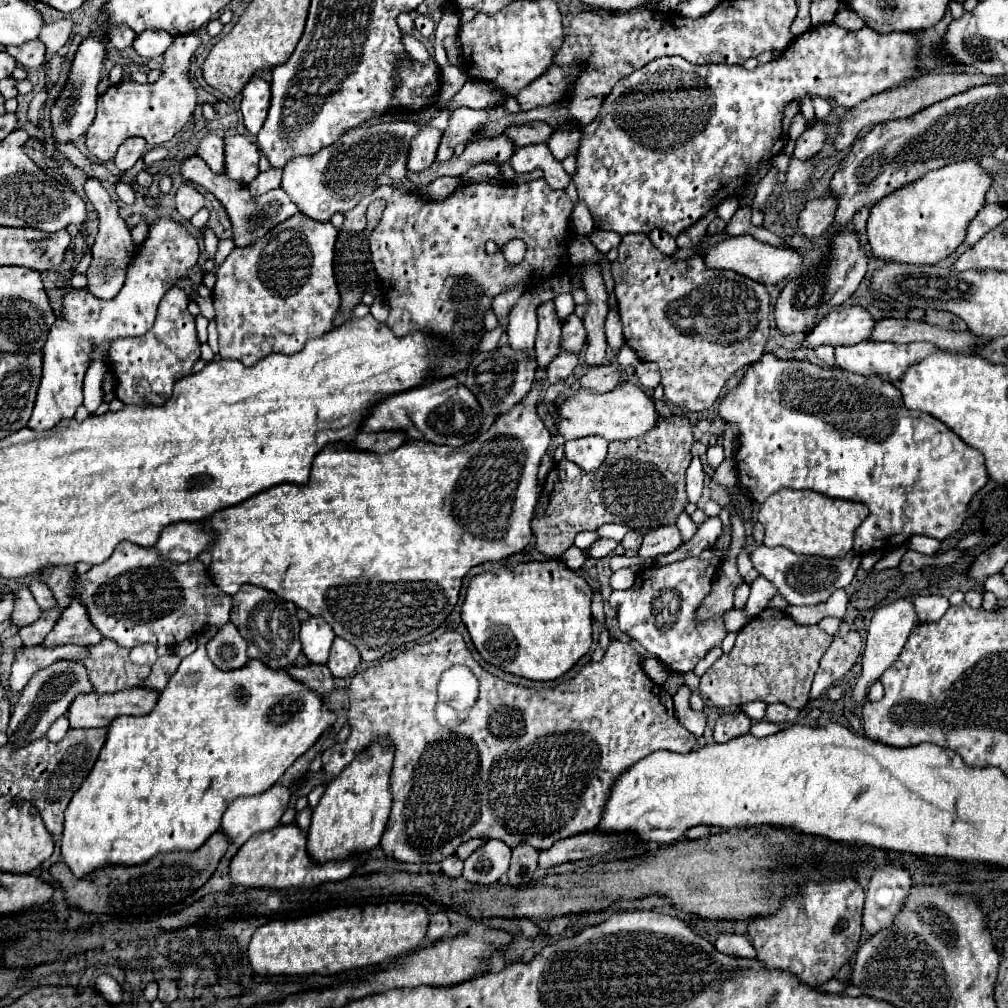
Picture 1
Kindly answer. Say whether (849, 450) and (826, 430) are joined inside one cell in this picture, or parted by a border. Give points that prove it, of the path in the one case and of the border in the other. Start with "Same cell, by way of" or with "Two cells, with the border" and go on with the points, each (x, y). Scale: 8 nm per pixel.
Same cell, by way of (842, 445)

